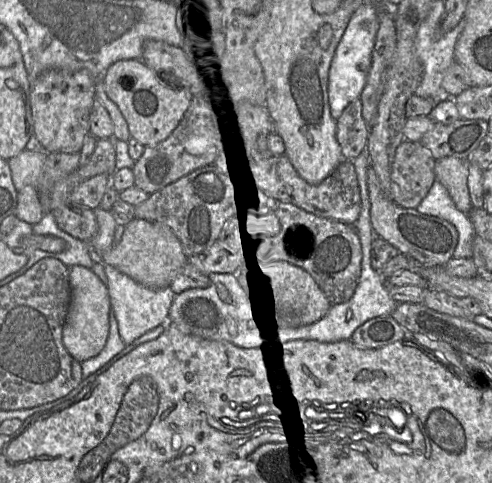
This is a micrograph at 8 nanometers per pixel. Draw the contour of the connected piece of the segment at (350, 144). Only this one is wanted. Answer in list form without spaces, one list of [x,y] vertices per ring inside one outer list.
[[[357,98],[336,120],[336,137],[347,160],[353,161],[367,149],[370,130],[362,112],[362,101]]]

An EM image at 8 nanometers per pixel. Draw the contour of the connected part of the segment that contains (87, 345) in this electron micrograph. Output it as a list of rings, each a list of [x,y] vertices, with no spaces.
[[[75,265],[69,268],[71,301],[62,330],[62,341],[68,353],[79,363],[95,357],[104,347],[109,332],[111,309],[106,285],[91,269]]]

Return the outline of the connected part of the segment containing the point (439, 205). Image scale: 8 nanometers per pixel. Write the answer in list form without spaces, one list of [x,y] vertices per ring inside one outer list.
[[[434,181],[428,194],[416,210],[422,214],[446,220],[456,228],[458,239],[452,258],[459,259],[472,256],[472,243],[476,236],[473,226],[467,213],[457,209],[447,189],[439,181]]]

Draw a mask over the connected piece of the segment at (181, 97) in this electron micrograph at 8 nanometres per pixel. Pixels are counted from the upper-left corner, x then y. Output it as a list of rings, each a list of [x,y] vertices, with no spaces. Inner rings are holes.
[[[141,59],[116,61],[105,71],[102,80],[106,94],[126,120],[130,136],[144,147],[156,146],[167,139],[194,98],[187,88],[160,79]]]

